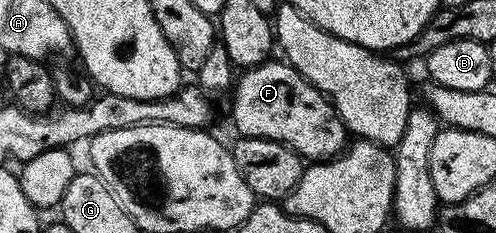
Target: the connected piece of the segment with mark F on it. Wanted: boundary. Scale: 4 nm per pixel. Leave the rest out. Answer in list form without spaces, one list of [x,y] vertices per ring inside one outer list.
[[[268,61],[244,70],[238,76],[233,87],[235,100],[231,103],[231,119],[235,122],[238,134],[244,139],[261,137],[269,141],[284,143],[286,147],[294,149],[307,161],[322,161],[333,159],[349,143],[349,132],[341,117],[335,112],[335,107],[316,89],[308,79],[303,79],[297,69],[293,69],[286,61]]]

